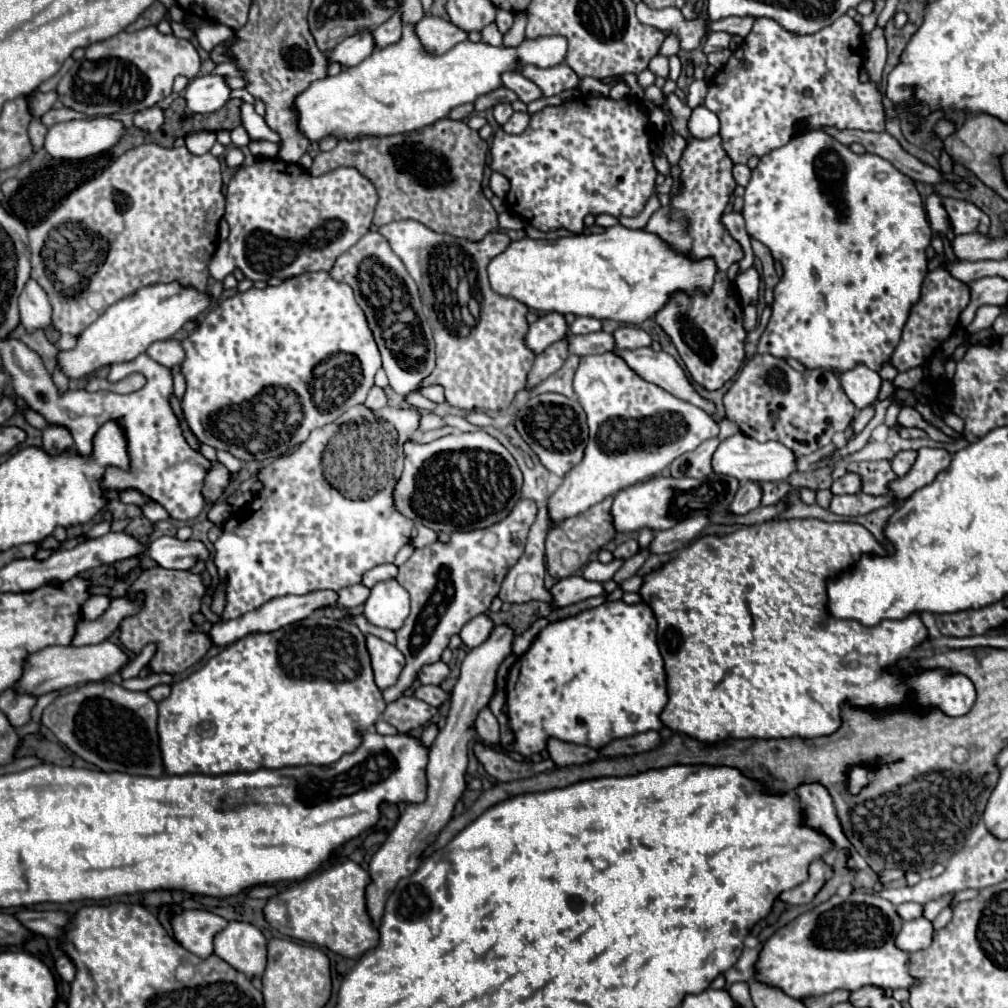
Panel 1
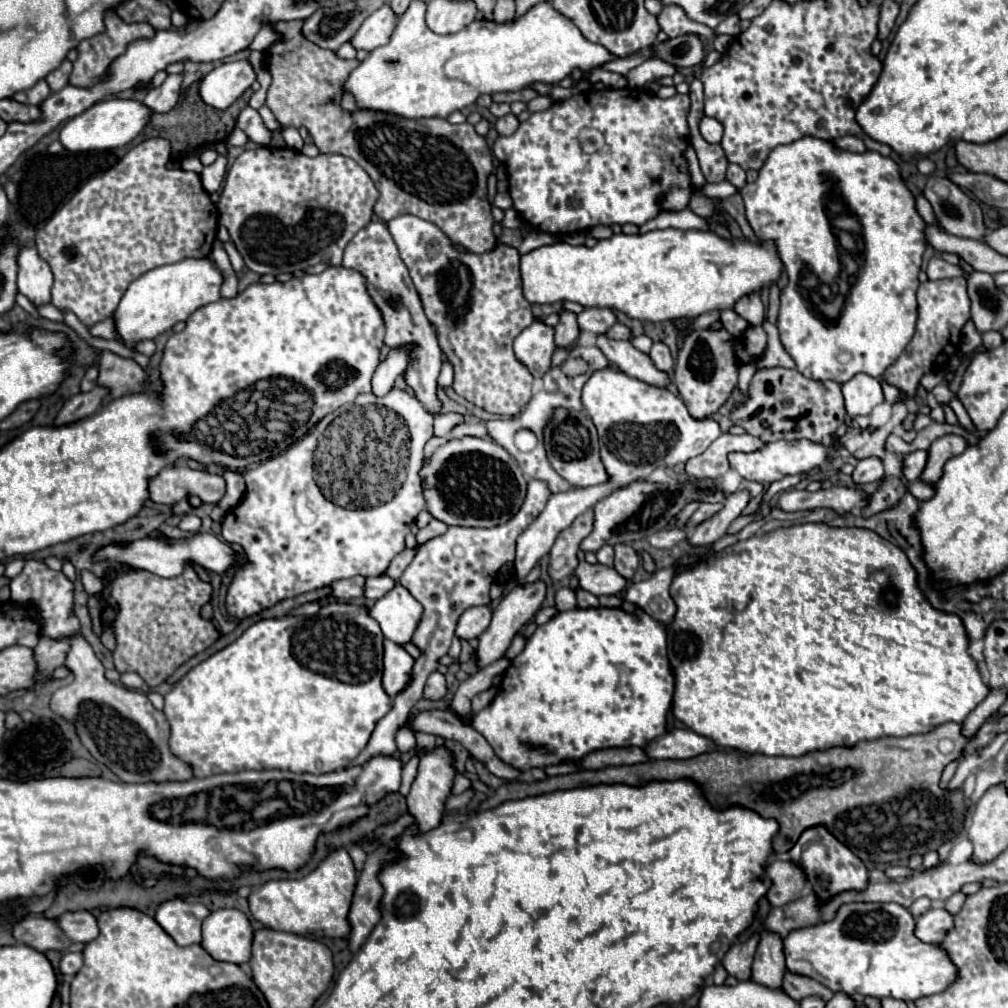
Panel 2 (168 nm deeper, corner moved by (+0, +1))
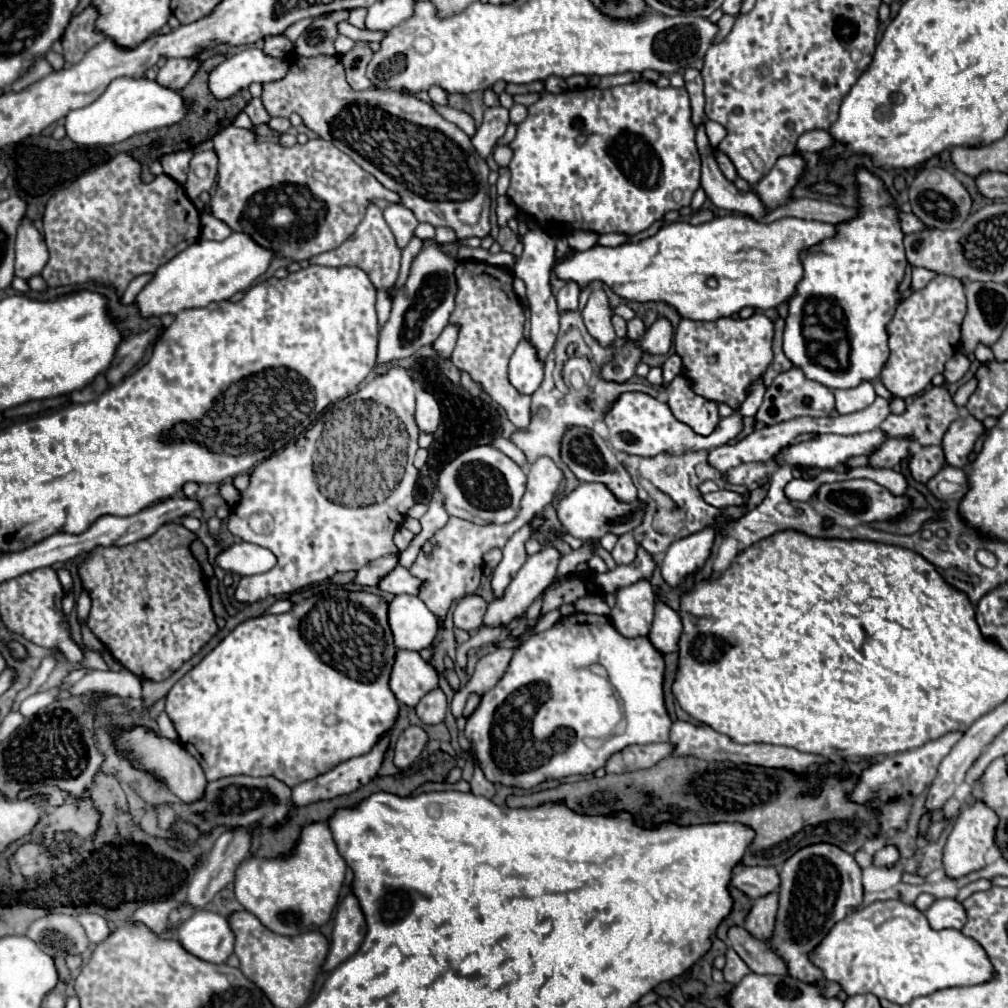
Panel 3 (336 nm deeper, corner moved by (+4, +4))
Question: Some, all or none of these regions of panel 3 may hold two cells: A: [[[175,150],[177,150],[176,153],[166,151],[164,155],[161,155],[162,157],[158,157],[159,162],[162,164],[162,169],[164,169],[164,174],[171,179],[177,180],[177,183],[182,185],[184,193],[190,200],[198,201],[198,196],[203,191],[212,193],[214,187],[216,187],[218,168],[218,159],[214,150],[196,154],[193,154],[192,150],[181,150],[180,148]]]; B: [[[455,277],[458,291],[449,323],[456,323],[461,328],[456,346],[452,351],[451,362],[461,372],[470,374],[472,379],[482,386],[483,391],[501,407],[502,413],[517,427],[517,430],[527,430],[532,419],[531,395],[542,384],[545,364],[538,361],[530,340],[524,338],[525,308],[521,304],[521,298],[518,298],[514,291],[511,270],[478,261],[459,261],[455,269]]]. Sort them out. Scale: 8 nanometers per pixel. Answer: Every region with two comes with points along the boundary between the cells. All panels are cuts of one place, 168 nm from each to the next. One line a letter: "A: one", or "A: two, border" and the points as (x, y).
A: two, border (193, 154), (189, 159), (186, 178), (181, 184)
B: two, border (523, 337), (509, 356), (506, 375), (507, 380), (521, 394), (530, 396)

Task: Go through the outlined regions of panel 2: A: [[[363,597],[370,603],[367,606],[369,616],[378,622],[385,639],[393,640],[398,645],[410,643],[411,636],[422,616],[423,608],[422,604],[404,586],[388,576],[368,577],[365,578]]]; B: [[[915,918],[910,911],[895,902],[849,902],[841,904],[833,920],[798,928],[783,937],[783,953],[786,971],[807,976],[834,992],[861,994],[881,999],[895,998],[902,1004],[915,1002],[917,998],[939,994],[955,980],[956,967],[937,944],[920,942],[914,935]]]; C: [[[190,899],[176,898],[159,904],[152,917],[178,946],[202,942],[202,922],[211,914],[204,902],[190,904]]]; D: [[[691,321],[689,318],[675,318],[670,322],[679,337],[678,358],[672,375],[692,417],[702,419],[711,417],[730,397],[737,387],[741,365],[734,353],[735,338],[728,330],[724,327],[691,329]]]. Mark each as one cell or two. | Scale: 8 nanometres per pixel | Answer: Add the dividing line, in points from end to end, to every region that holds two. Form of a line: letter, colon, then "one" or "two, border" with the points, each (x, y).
A: two, border (396, 583), (380, 597), (369, 602)
B: one
C: one
D: one

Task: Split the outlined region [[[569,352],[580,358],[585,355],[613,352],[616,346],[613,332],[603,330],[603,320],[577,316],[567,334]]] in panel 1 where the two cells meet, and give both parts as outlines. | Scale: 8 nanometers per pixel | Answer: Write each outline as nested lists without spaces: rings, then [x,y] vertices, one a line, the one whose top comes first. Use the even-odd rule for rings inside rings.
[[[577,316],[575,321],[569,325],[569,334],[588,334],[603,330],[603,320],[596,317]]]
[[[600,330],[585,335],[567,334],[569,352],[580,358],[585,355],[613,352],[616,346],[613,332]]]

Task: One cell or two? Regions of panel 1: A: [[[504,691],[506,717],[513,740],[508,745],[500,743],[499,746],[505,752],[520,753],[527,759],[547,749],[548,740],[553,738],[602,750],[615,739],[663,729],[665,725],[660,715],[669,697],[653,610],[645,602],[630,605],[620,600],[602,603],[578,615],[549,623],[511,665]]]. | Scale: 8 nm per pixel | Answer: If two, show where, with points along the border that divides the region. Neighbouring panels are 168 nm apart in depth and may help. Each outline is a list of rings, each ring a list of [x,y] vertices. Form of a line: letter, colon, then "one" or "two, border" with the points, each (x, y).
A: one

